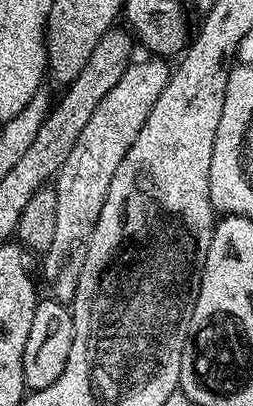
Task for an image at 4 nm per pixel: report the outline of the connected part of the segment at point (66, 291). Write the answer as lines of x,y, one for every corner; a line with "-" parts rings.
146,59
150,60
142,60
139,64
138,61
131,62
124,74
120,74
120,82
100,98
100,106
96,106
92,118
88,118
88,126
80,130
80,138
76,138
72,154
68,154
64,166
56,174
58,184
53,185
56,234
52,234
52,246
48,246
41,260
42,276
50,287
49,295
59,302
73,301
108,186
112,186
112,174
116,174
116,166
124,162
124,154
128,154
132,142
136,142
136,134
140,134
144,122
148,122
148,114
152,114
156,98
160,98
164,86
170,81
172,68
165,59

